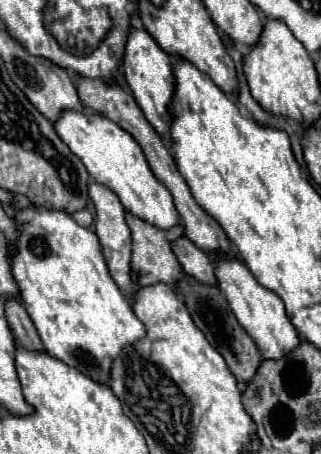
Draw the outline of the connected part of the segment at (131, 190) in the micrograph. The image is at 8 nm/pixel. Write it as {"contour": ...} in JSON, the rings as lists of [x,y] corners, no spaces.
{"contour":[[[64,112],[60,120],[54,124],[54,130],[68,144],[68,148],[84,162],[90,178],[112,190],[132,216],[160,230],[170,230],[180,222],[180,214],[174,208],[172,194],[152,174],[140,144],[126,130],[122,130],[112,120],[100,114],[80,114],[80,112]]]}

